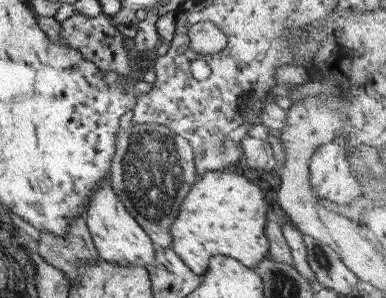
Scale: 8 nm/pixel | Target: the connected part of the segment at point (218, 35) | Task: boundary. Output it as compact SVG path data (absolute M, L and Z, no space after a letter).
M198 21L187 30L189 48L199 54L221 51L228 41L224 33L212 21Z

